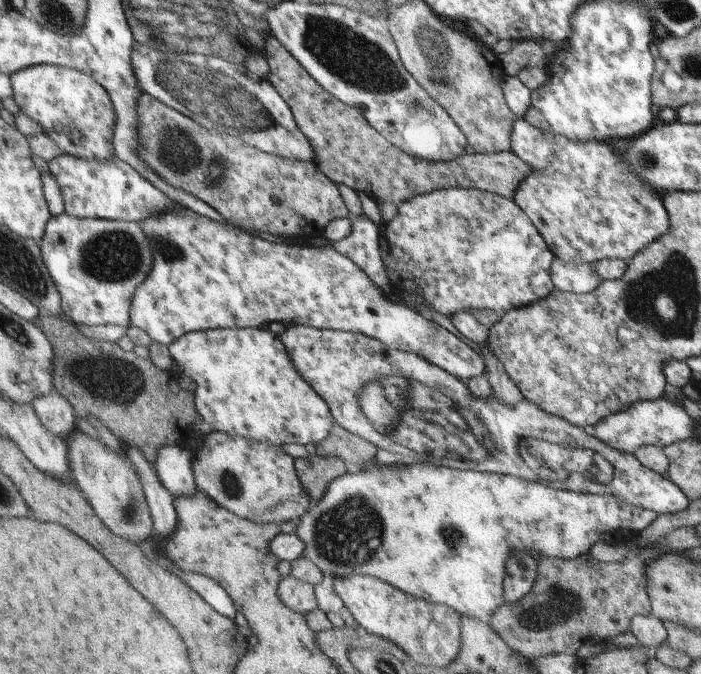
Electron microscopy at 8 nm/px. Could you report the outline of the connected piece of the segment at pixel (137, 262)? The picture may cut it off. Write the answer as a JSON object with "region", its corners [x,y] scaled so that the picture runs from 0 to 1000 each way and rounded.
{"region":[[[98,316],[77,320],[60,372],[70,407],[91,445],[91,463],[114,482],[188,482],[188,442],[217,404],[221,378],[214,356],[195,331],[114,323]]]}

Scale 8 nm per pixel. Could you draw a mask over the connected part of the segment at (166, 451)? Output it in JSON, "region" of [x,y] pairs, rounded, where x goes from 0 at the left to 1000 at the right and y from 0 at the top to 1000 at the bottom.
{"region":[[[257,660],[228,662],[225,677],[217,687],[223,697],[225,712],[234,718],[234,724],[243,730],[247,739],[277,733],[280,718],[274,700],[272,671]]]}

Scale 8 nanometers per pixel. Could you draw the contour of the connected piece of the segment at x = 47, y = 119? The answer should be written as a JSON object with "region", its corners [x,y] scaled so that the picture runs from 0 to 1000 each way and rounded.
{"region":[[[88,96],[43,98],[16,113],[21,148],[39,172],[60,184],[63,197],[91,223],[111,234],[157,240],[167,231],[165,190],[170,166],[151,128],[114,104]]]}

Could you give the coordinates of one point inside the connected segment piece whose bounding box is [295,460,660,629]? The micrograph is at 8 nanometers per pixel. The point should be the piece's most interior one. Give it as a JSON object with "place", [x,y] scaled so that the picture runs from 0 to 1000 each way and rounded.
{"place":[635,794]}

